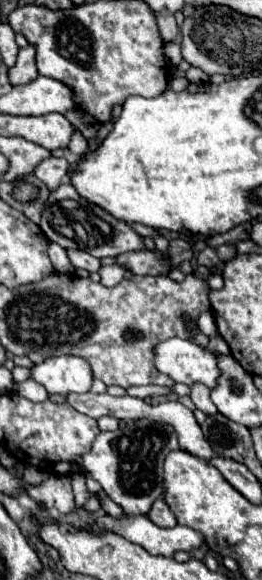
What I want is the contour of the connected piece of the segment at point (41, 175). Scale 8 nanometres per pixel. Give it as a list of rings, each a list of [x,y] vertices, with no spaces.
[[[47,157],[47,161],[41,161],[35,167],[35,177],[41,179],[53,191],[63,183],[61,179],[67,175],[67,169],[69,169],[69,163],[65,159]]]

